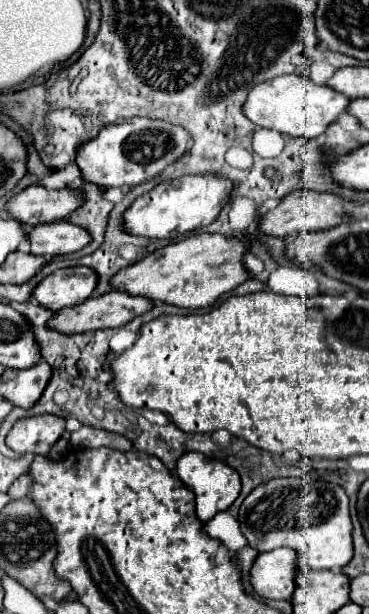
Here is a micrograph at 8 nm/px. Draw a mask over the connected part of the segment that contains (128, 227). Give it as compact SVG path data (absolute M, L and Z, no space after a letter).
M214 174L206 176L182 176L170 182L160 182L154 190L138 196L130 208L124 212L124 232L132 236L144 236L150 240L158 238L174 238L180 234L194 232L198 228L208 226L220 214L224 202L228 202L228 194L232 192L232 182L224 182L224 178L216 178Z

